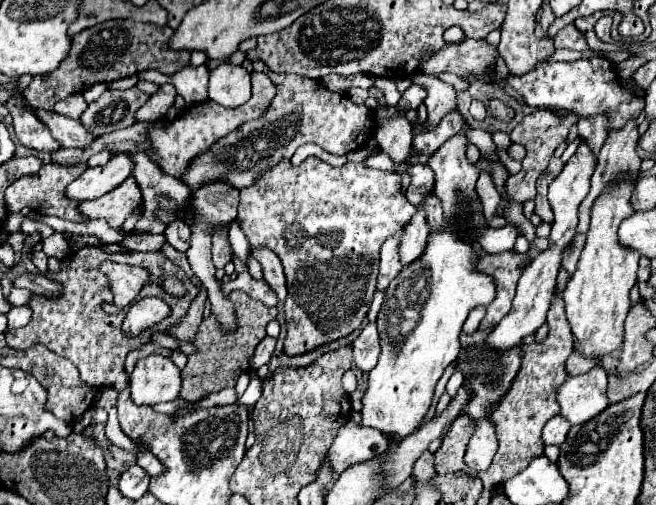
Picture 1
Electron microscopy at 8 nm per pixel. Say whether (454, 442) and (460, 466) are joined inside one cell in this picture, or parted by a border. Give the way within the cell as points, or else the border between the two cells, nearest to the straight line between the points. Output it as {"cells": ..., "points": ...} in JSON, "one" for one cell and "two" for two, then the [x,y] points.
{"cells":"one","points":[[458,454]]}

